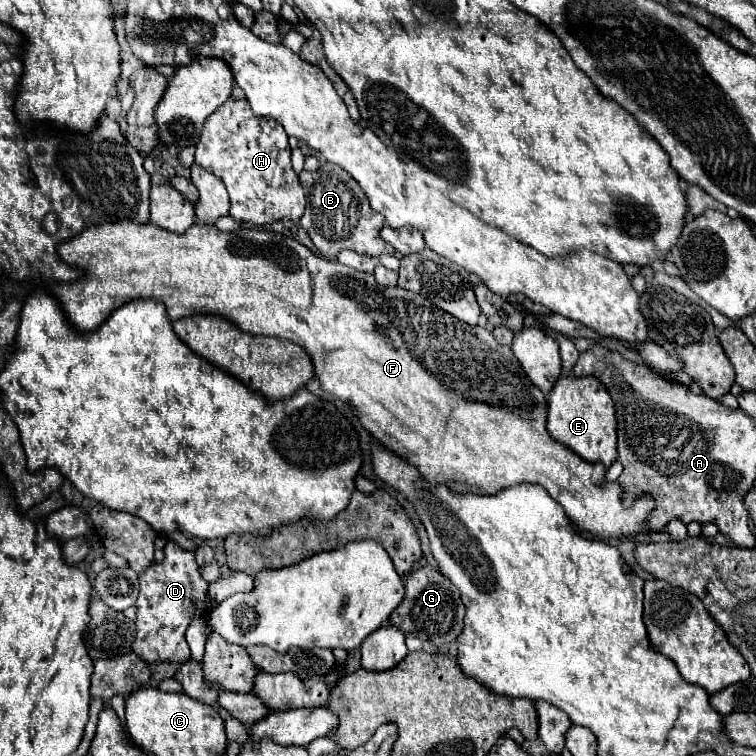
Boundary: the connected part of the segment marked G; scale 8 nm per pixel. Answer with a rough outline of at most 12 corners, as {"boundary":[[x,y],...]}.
{"boundary":[[439,568],[405,576],[389,622],[449,648],[463,630],[459,590]]}

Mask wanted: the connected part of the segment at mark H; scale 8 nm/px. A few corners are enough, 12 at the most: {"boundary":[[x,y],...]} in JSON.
{"boundary":[[229,98],[195,162],[225,182],[235,220],[303,216],[287,134]]}

